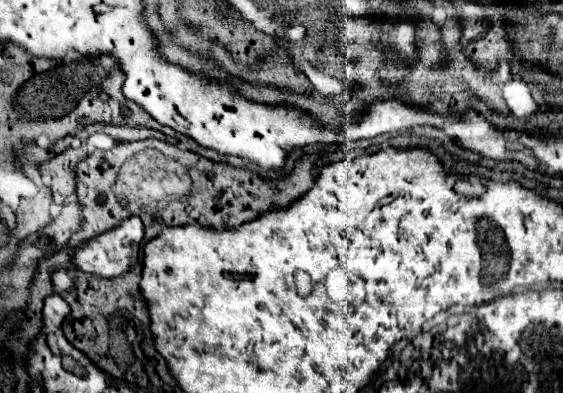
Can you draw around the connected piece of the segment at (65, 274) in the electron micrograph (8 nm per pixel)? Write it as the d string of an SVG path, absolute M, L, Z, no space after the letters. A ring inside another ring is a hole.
M56 270L54 274L52 274L52 284L54 284L54 288L56 288L56 292L58 294L62 294L62 292L68 292L68 288L72 290L74 286L74 276L72 276L72 272L70 270Z

